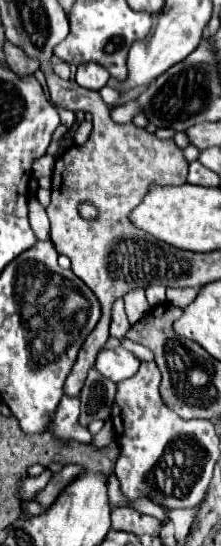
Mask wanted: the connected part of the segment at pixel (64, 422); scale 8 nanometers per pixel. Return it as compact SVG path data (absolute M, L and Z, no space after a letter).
M63 396L59 402L59 408L55 412L51 432L59 438L73 438L73 440L91 444L93 434L87 428L79 426L77 420L79 420L79 398Z

